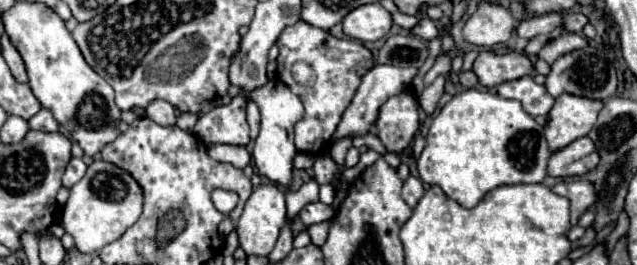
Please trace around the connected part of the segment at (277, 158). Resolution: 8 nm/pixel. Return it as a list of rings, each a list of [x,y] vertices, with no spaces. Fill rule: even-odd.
[[[269,80],[267,84],[263,84],[261,88],[255,88],[251,92],[243,92],[237,88],[237,94],[243,94],[245,98],[253,100],[261,112],[261,132],[259,132],[259,136],[255,140],[255,148],[253,148],[255,166],[271,182],[287,186],[293,178],[293,156],[295,156],[293,126],[303,118],[301,100],[281,80]]]

